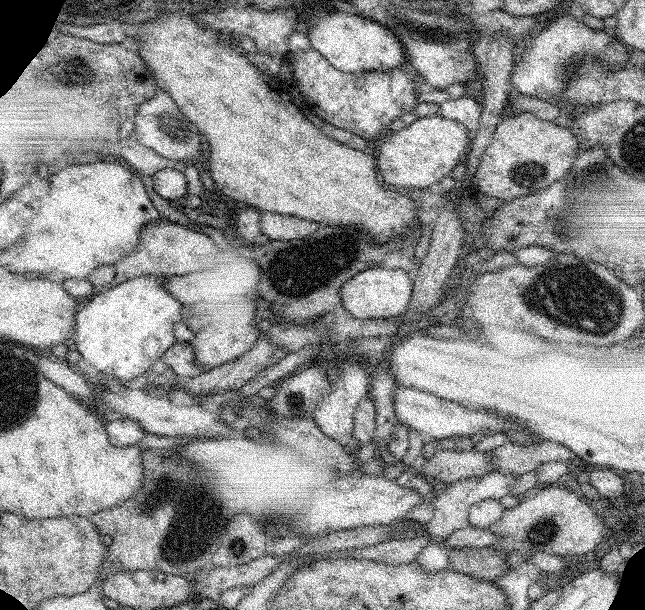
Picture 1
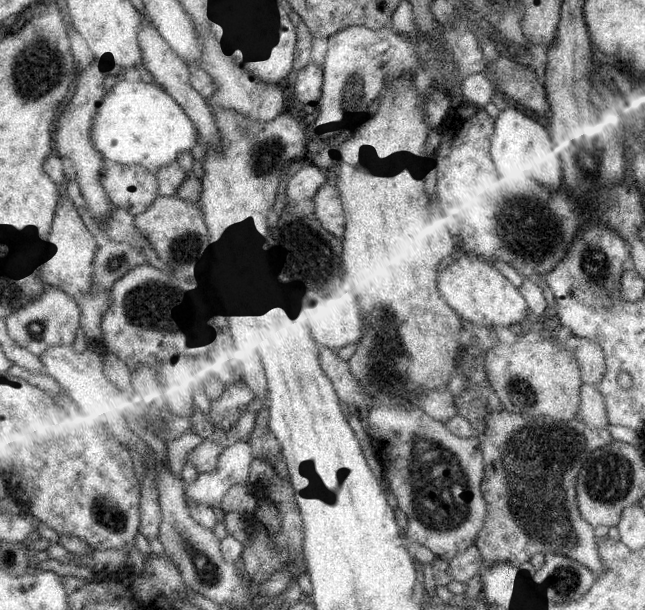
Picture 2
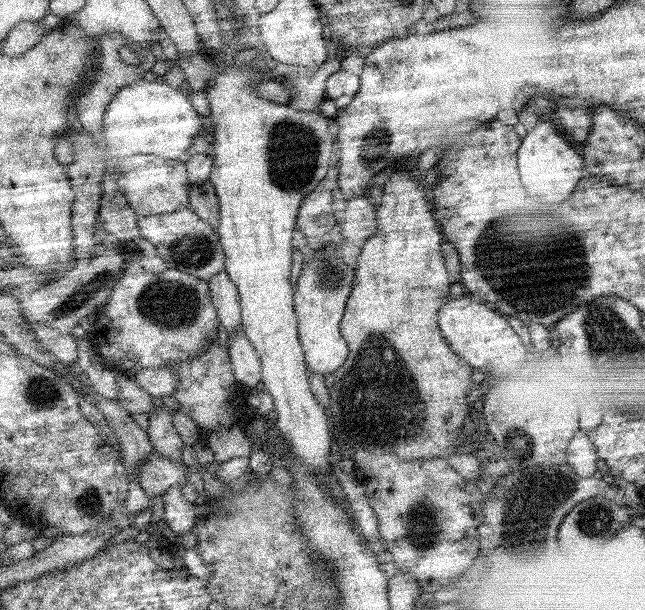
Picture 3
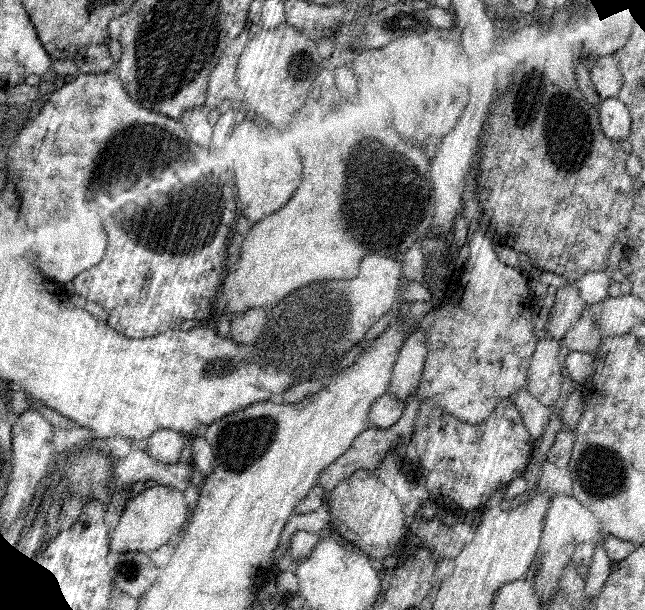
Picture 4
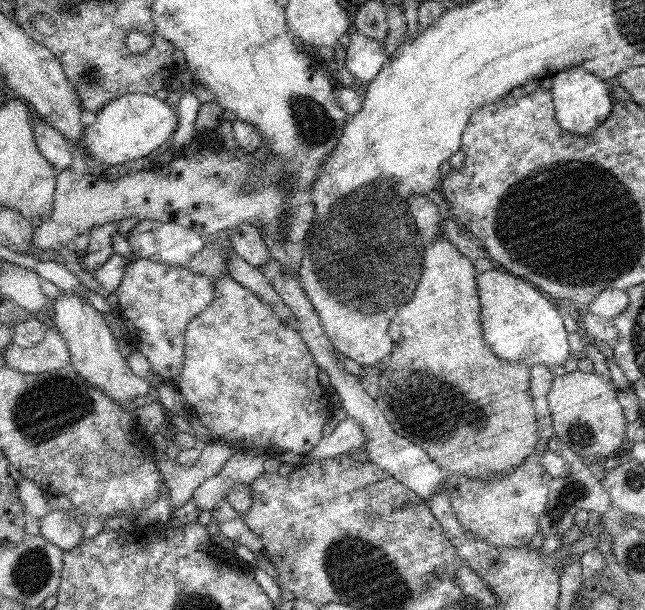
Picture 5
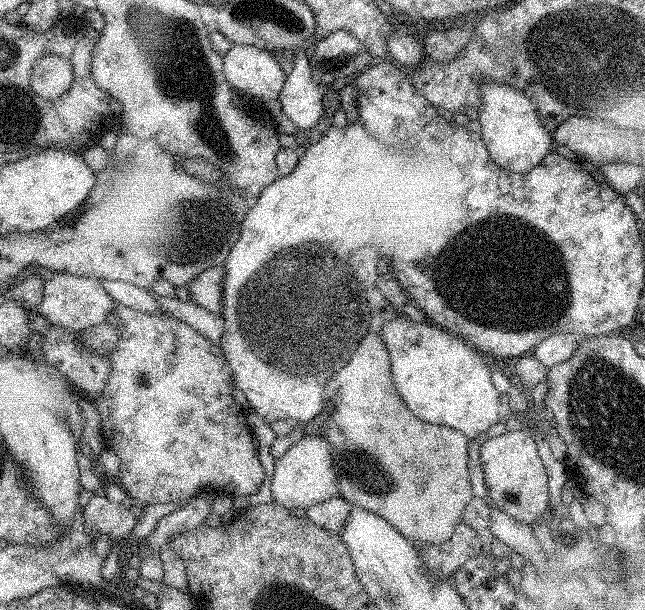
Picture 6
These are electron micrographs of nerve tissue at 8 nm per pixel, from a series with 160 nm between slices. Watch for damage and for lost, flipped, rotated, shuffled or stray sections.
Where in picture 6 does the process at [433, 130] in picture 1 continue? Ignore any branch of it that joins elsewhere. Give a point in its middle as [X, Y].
[445, 381]

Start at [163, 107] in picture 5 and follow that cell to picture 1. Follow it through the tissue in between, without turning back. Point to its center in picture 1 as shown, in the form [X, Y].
[121, 333]

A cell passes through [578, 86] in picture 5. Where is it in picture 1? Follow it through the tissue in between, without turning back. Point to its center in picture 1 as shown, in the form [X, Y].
[350, 44]

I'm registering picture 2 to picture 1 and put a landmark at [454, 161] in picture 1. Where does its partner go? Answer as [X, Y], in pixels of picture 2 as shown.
[492, 315]

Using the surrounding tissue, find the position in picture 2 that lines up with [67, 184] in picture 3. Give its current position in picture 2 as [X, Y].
[41, 189]

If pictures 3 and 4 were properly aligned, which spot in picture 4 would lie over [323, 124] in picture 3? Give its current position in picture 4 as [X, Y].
[210, 432]

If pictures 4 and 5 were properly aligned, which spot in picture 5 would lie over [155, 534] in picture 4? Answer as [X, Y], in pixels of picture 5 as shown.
[297, 10]

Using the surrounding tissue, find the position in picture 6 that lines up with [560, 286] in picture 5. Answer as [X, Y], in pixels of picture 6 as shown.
[490, 341]

